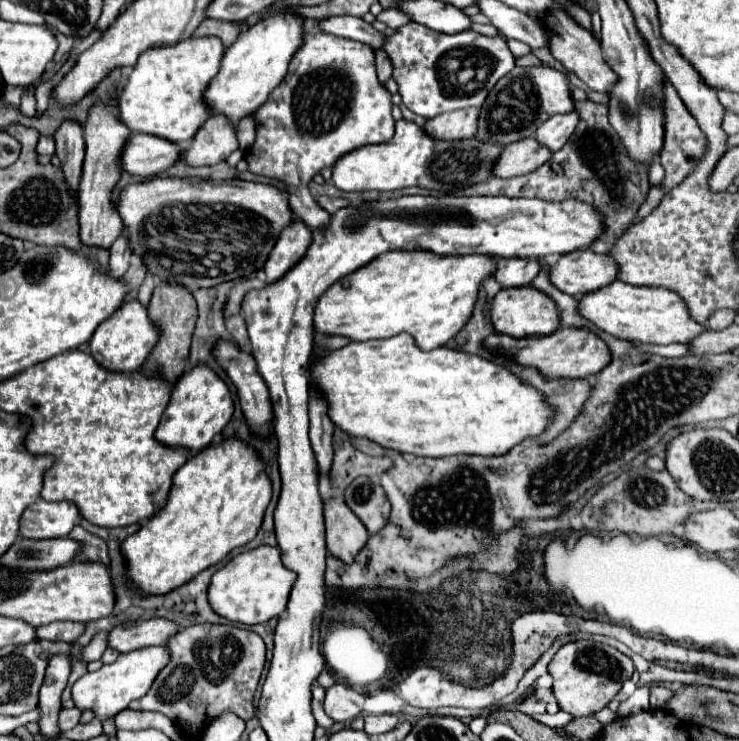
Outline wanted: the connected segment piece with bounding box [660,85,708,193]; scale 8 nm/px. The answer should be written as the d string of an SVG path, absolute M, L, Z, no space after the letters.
M672 85L664 87L664 107L668 107L668 115L666 115L666 141L664 141L664 151L660 153L660 163L666 171L666 175L660 183L660 187L664 193L668 193L698 167L698 163L702 161L702 157L708 149L708 139Z

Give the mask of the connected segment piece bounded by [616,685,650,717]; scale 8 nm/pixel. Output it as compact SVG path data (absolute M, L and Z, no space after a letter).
M648 685L638 687L628 699L624 699L624 701L620 703L616 715L626 717L626 715L636 715L636 713L640 713L640 711L648 711L648 709L650 709L648 697L650 697L650 693L648 693Z

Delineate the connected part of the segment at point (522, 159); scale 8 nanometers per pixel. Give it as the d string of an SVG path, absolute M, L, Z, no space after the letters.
M528 137L522 139L520 143L512 143L502 149L500 157L492 165L492 175L500 179L526 175L536 171L548 159L550 159L548 151L544 151L544 147L536 147L536 141Z

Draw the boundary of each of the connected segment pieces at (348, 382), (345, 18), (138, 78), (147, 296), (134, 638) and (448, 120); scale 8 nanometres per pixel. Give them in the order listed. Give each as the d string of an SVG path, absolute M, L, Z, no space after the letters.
M408 333L364 343L352 341L336 351L322 353L314 359L314 367L310 367L310 385L328 401L328 417L338 429L416 457L448 457L458 453L504 455L526 437L540 435L552 417L552 409L544 403L542 393L524 385L508 369L446 347L420 351Z
M332 15L332 17L324 17L318 23L320 31L330 33L330 35L338 35L344 39L354 39L360 43L366 43L374 49L380 49L384 43L384 35L378 33L370 23L362 21L360 17L352 17L352 15Z
M192 37L170 47L142 53L116 99L120 123L132 133L156 135L176 145L188 143L200 129L200 123L212 115L202 101L202 93L208 81L218 73L222 55L224 47L218 37Z
M148 272L142 285L140 286L137 295L137 299L146 307L148 306L155 286L156 278L154 277L154 275L152 275L152 273Z
M168 619L130 621L114 627L108 633L108 647L116 649L118 653L130 653L142 647L164 645L176 631L178 627L174 623L168 623Z
M470 107L468 111L452 111L448 115L438 115L426 121L424 131L432 139L440 141L462 141L472 139L476 135L476 119L478 107Z

